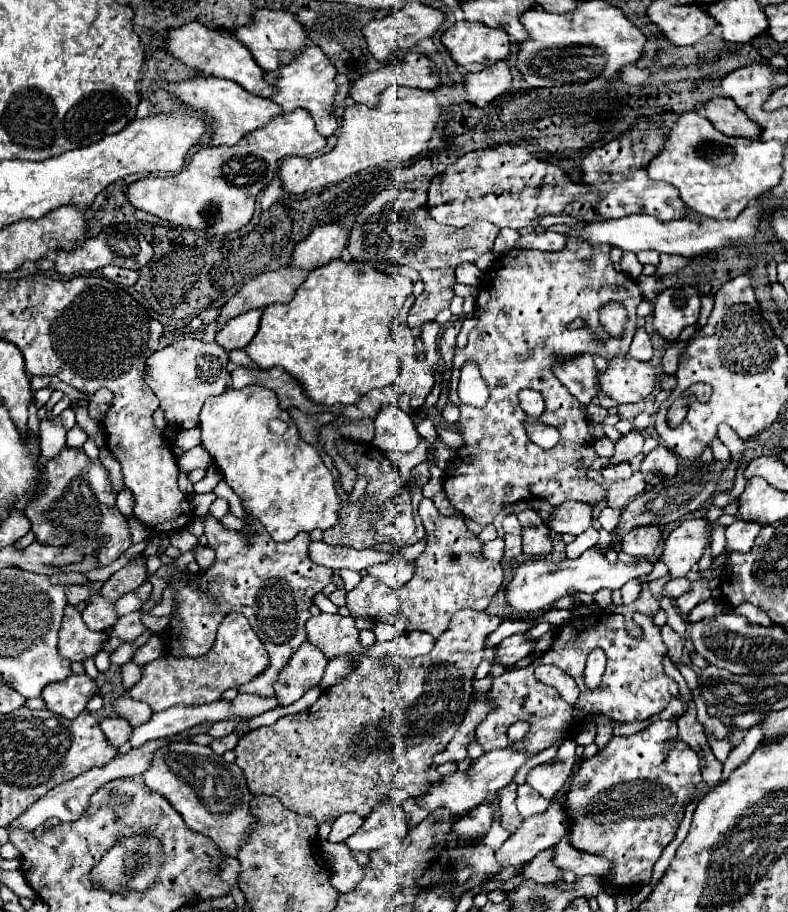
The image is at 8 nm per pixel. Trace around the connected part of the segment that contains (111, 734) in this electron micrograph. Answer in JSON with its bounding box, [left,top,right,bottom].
[101,717,133,747]

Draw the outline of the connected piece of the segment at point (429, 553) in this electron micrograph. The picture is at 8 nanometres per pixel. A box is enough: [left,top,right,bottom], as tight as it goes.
[347,499,505,639]

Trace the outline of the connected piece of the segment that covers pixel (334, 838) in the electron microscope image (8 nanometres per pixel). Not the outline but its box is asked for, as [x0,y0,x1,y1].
[329,813,363,843]

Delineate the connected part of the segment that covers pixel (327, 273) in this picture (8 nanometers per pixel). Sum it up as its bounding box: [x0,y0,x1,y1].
[247,261,413,405]

